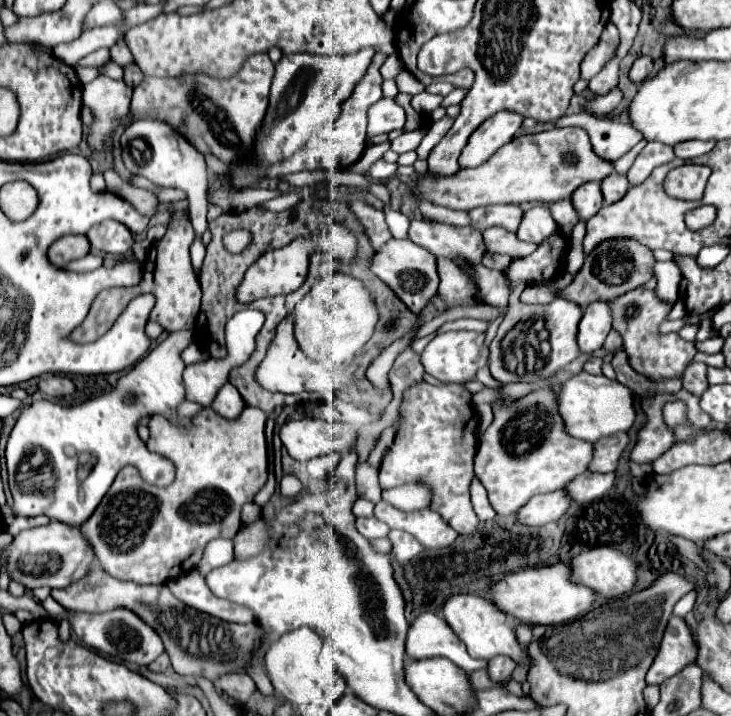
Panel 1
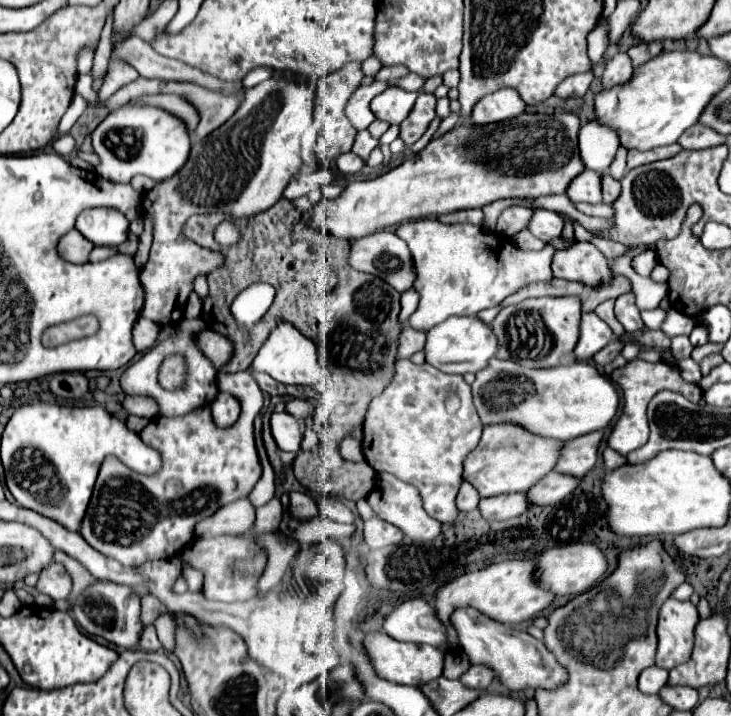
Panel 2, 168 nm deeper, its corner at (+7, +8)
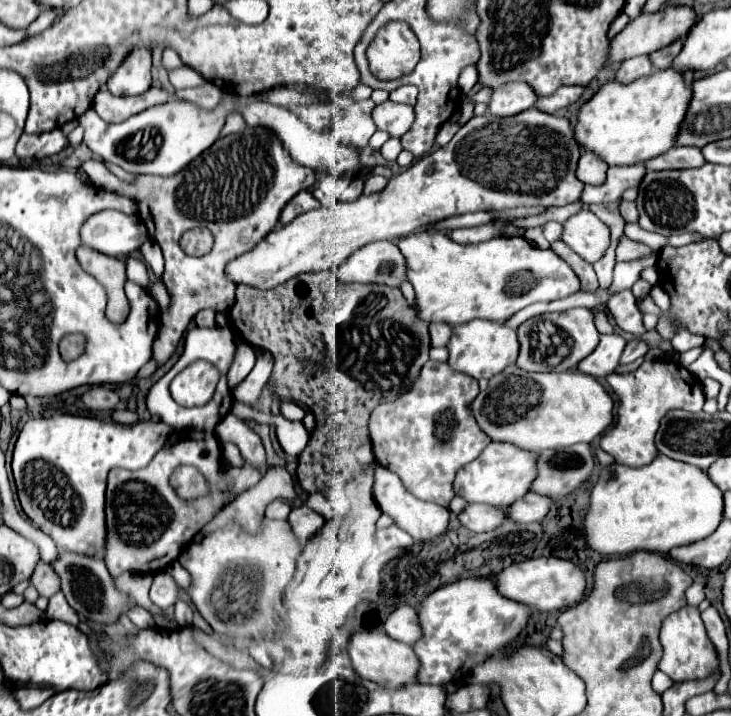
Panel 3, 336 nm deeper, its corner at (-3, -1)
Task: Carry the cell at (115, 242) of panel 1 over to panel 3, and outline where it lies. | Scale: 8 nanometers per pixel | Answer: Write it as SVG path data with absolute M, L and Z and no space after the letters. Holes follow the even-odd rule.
M105 209L91 215L81 227L81 243L109 257L127 257L137 251L149 233L139 215Z

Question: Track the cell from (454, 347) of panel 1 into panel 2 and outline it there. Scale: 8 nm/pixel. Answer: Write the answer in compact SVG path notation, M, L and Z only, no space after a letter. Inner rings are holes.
M451 316L427 332L427 342L423 350L425 350L425 362L433 364L443 372L475 374L487 366L489 358L493 358L497 350L497 338L493 336L491 328L485 326L481 320L477 320L475 316Z

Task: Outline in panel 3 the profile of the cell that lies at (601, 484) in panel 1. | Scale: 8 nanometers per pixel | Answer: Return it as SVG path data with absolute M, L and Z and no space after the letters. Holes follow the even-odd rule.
M529 491L527 495L523 495L519 501L515 501L513 505L509 505L505 509L507 519L515 521L515 523L533 523L533 521L541 521L551 507L551 499L537 495L533 491Z

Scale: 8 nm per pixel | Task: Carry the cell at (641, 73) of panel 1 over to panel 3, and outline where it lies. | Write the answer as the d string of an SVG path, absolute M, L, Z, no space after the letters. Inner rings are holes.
M675 39L671 45L667 45L667 47L659 49L659 51L655 51L655 53L651 53L649 59L655 65L655 69L669 69L671 61L677 57L677 53L681 51L681 47L683 47L683 39Z

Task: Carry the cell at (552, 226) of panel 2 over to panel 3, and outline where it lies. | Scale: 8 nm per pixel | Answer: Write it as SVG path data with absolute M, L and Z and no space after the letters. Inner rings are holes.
M581 209L565 221L563 241L587 263L599 261L609 247L609 227L589 209Z

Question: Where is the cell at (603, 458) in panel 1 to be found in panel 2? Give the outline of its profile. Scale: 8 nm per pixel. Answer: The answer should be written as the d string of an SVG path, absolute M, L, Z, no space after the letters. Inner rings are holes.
M599 430L599 432L591 432L585 436L567 440L555 470L569 476L585 476L597 462L601 438L603 438L603 432Z

